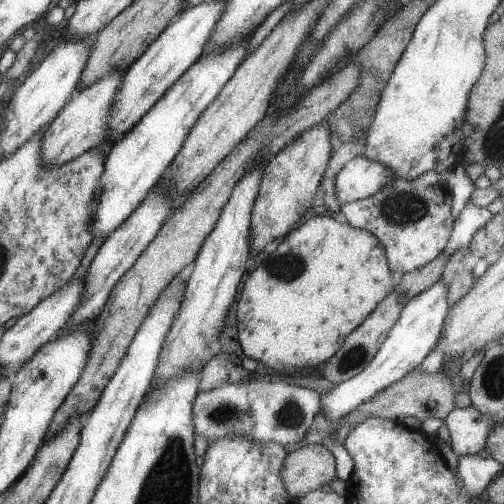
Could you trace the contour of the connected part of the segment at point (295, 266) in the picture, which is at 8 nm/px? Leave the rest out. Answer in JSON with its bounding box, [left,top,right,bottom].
[236,216,394,376]

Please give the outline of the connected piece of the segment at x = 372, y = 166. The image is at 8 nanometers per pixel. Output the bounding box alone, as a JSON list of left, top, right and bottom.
[334,156,396,206]

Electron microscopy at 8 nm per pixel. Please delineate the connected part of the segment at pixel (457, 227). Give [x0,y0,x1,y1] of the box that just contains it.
[442,200,494,258]

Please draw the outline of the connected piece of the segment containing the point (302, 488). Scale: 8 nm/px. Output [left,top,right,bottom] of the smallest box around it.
[280,444,338,500]

